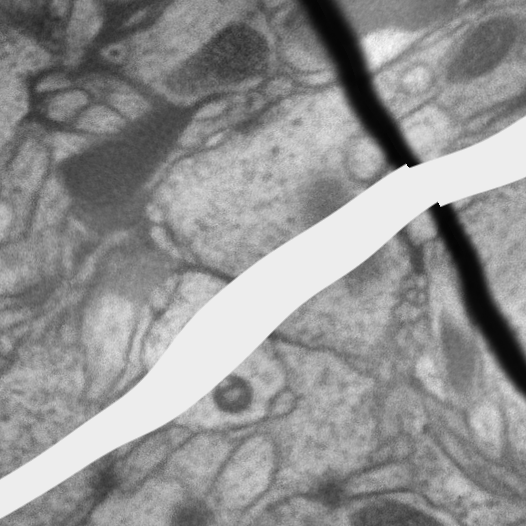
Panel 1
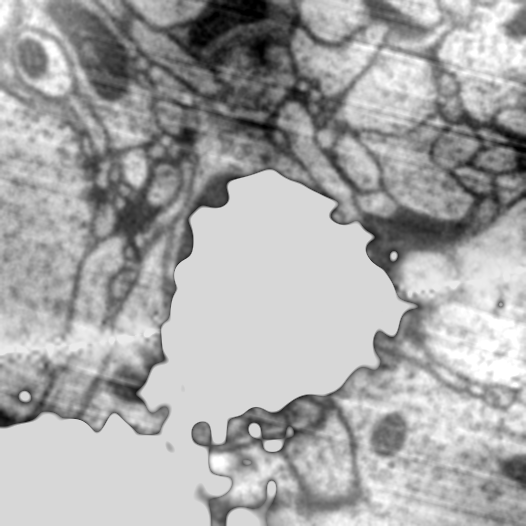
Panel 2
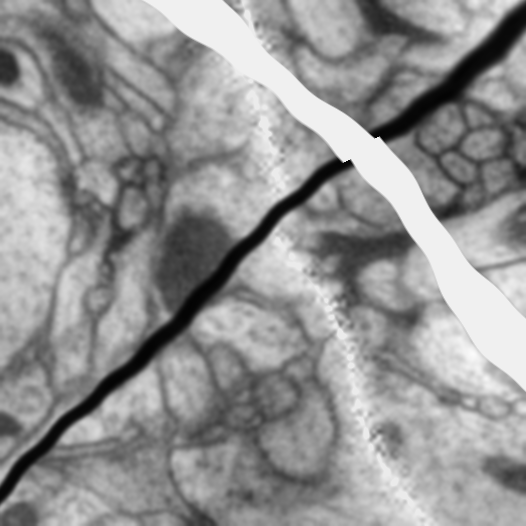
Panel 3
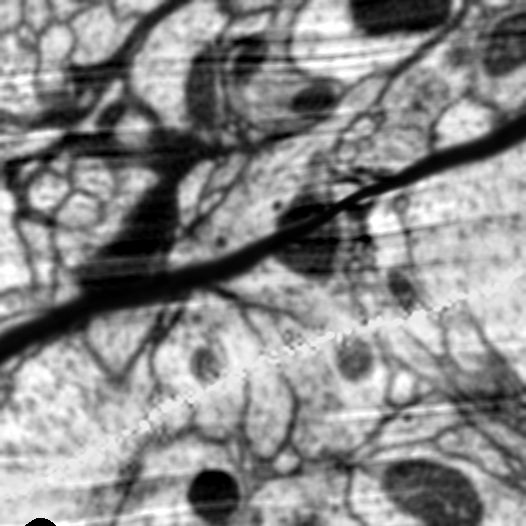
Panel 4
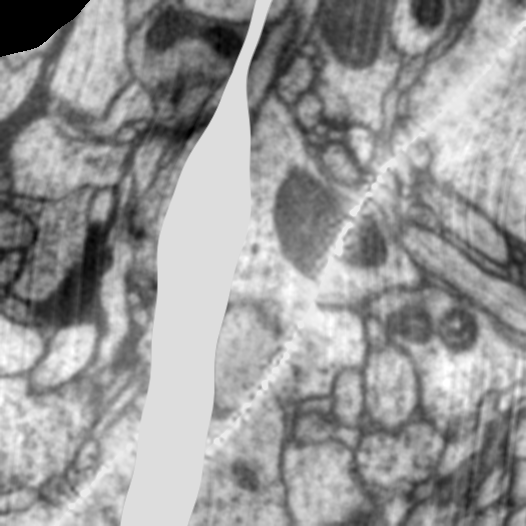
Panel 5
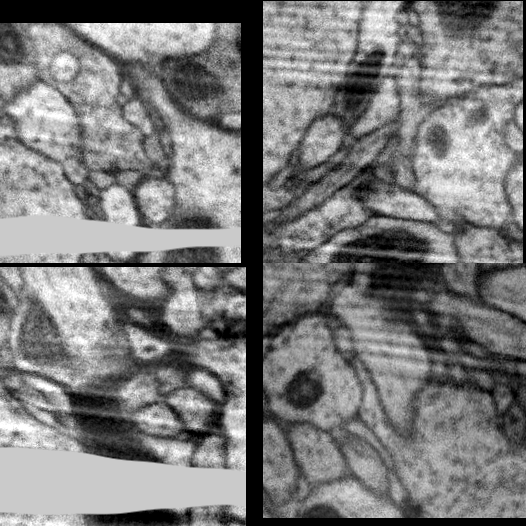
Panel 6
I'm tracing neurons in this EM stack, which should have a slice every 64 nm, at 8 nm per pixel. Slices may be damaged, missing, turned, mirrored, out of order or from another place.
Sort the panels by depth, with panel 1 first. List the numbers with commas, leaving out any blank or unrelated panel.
1, 6, 4, 5, 2, 3

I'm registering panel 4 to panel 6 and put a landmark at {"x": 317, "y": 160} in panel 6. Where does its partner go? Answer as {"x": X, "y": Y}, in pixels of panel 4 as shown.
{"x": 478, "y": 381}

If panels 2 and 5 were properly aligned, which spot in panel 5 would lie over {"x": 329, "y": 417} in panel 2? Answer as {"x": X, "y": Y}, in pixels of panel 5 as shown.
{"x": 292, "y": 434}

